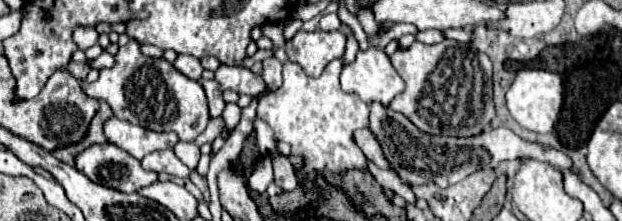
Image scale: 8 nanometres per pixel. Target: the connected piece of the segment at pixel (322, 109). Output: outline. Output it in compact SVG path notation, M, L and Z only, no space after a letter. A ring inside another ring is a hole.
M342 60L330 62L322 76L310 78L294 62L284 62L282 86L264 94L258 102L258 118L270 124L276 140L284 140L292 148L292 156L302 158L302 166L296 170L298 182L304 184L314 172L342 174L346 170L368 170L368 158L354 144L356 128L368 124L370 108L354 94L346 94L340 88Z

